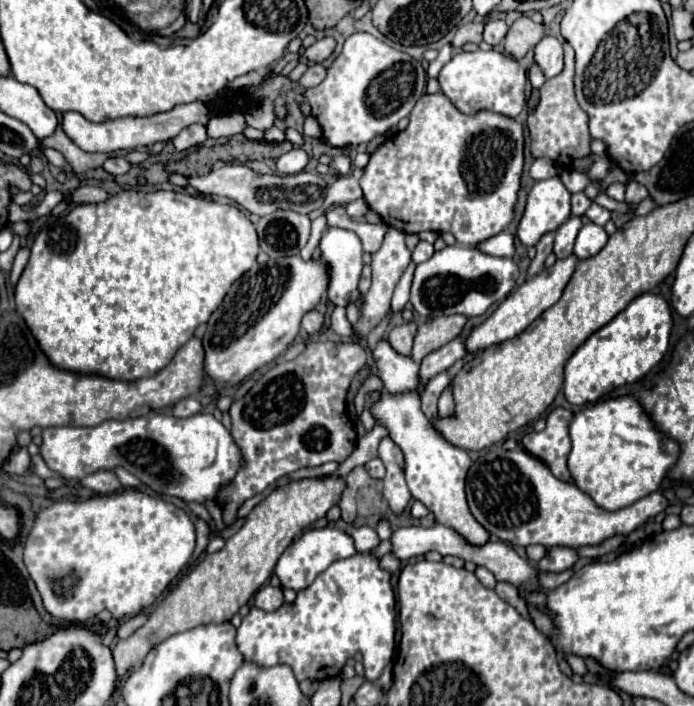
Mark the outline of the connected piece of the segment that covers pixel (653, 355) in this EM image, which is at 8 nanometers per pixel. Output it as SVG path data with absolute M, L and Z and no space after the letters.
M655 294L637 296L623 312L619 312L609 324L591 334L565 364L565 398L569 404L583 406L597 402L611 394L615 388L635 384L643 380L649 370L659 364L669 348L671 310L669 304Z

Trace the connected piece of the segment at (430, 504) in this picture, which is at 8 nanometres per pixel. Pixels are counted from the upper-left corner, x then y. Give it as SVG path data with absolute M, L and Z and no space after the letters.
M405 390L399 394L381 392L379 400L371 406L371 416L383 428L387 428L391 440L403 450L405 454L405 478L411 490L411 496L423 502L433 514L439 524L447 524L455 528L467 542L471 544L485 544L489 542L489 532L471 516L465 500L465 476L471 466L471 458L467 450L453 446L447 442L439 430L435 430L433 422L425 418L421 412L419 390Z

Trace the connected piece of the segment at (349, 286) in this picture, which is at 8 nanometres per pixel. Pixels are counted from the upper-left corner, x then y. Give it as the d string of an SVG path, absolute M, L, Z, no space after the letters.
M327 226L319 240L319 250L321 250L321 260L327 266L327 276L329 276L329 286L327 286L327 296L335 306L347 306L349 302L355 302L361 294L357 290L359 278L361 278L361 268L363 268L363 248L361 240L355 232L345 230L345 228L333 228Z

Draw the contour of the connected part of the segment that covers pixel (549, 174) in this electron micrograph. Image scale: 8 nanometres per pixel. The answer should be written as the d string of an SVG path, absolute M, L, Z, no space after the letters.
M539 158L531 164L531 170L529 170L529 176L539 182L539 180L547 180L547 178L553 178L557 174L557 166L549 160L549 158Z

